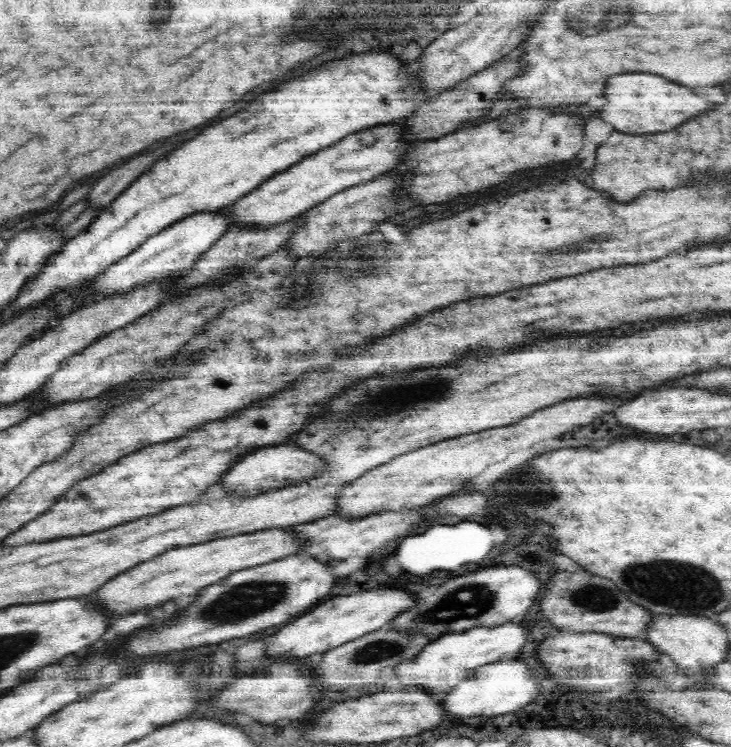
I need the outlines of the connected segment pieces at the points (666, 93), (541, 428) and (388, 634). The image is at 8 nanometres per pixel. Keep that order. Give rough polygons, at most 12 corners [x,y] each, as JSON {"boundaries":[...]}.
{"boundaries":[[[656,74],[610,78],[600,118],[666,132],[714,106]],[[576,398],[512,426],[440,440],[342,486],[334,517],[465,491],[510,452],[618,408]],[[390,629],[364,634],[313,668],[346,692],[376,684],[382,668],[416,659],[433,640]]]}

